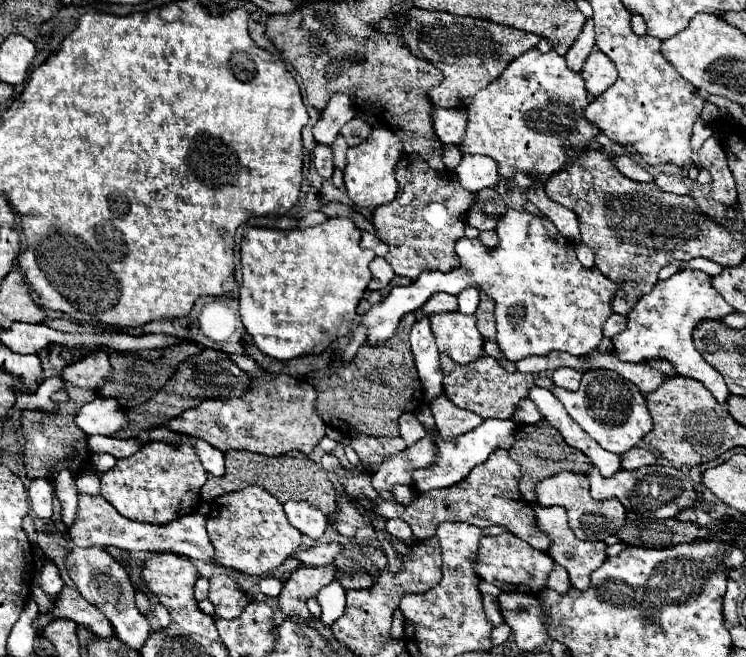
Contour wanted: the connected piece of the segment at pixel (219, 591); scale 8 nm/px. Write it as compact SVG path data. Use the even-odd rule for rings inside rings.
M214 574L210 578L210 596L218 618L238 618L250 604L250 596L240 590L240 584L228 574Z

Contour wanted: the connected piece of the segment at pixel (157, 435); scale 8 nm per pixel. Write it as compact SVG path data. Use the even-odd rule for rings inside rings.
M156 428L156 430L148 432L148 442L154 442L154 440L172 440L172 442L176 442L178 434L168 430L168 428Z

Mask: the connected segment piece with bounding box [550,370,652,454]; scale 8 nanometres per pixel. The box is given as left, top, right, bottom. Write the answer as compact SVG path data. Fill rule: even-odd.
M612 370L584 372L580 388L574 392L560 390L558 386L550 390L564 404L564 408L574 418L574 422L578 422L590 434L590 438L594 438L608 452L624 454L630 448L634 448L652 430L652 418L646 408L646 400L642 392L632 382L628 382L626 378L622 378Z

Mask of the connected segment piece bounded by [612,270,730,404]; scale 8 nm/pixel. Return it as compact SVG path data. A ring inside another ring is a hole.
M700 270L676 272L666 282L656 282L656 288L638 300L636 308L628 314L626 328L612 340L614 352L624 362L644 362L662 356L662 360L672 362L672 368L680 376L690 376L702 382L720 404L726 404L730 396L726 382L710 364L704 362L690 340L692 330L706 318L716 318L716 290L710 286L708 274Z

